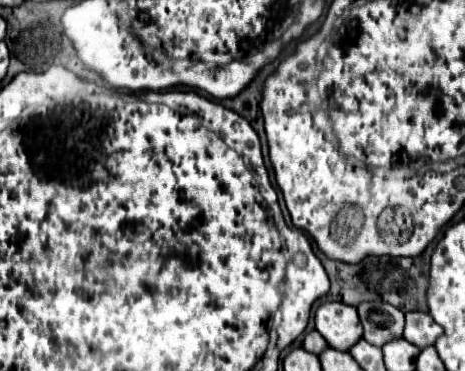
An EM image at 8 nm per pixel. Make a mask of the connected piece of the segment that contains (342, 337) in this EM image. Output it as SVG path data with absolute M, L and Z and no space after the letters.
M329 301L315 311L315 329L325 337L329 347L347 351L361 337L361 323L353 305Z

